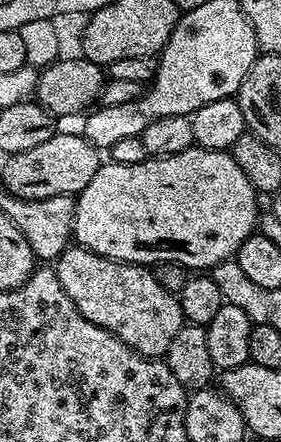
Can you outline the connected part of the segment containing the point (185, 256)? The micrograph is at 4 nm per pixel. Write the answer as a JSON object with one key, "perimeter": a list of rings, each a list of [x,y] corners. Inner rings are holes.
{"perimeter":[[[196,146],[188,148],[183,154],[174,156],[159,156],[147,158],[142,164],[114,164],[112,162],[102,163],[101,171],[87,182],[87,186],[76,197],[77,209],[75,210],[75,222],[73,223],[73,238],[80,247],[91,250],[108,260],[118,260],[124,264],[140,264],[142,266],[152,266],[160,260],[182,264],[190,270],[212,270],[219,262],[236,257],[237,247],[241,245],[247,237],[254,235],[259,224],[259,207],[257,208],[259,194],[251,186],[247,174],[239,170],[235,158],[228,151],[212,152],[206,148]]]}

